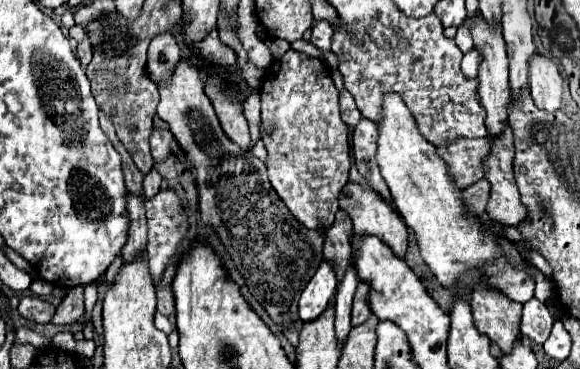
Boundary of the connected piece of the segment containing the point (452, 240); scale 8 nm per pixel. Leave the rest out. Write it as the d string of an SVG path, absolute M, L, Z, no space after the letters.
M394 91L382 97L376 163L386 185L390 187L390 193L400 215L404 217L404 223L416 233L424 263L442 285L454 287L456 281L464 279L468 267L486 265L490 285L504 291L512 301L526 303L534 297L534 279L528 273L510 267L494 245L490 233L478 221L478 217L466 211L462 203L462 191L456 189L454 183L450 183L446 165L436 155L436 147L422 137L408 107Z

